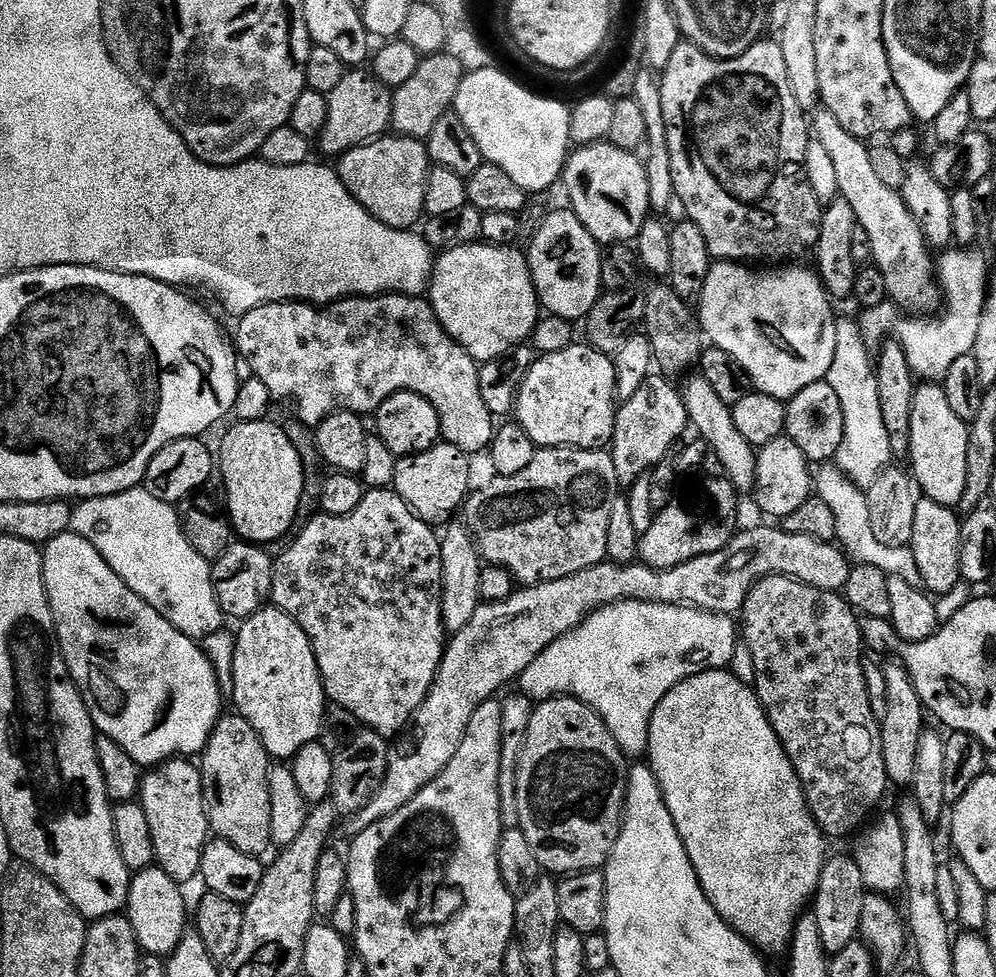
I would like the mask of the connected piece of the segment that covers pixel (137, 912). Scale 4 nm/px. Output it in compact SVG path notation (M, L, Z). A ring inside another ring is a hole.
M153 866L144 869L143 872L137 872L131 877L130 887L128 890L128 899L126 901L127 919L130 921L133 932L136 933L136 940L140 943L141 949L145 953L153 952L156 956L167 957L176 951L180 941L186 935L186 929L190 924L190 912L184 909L184 896L180 893L181 885L173 881L171 876L164 873L163 868Z

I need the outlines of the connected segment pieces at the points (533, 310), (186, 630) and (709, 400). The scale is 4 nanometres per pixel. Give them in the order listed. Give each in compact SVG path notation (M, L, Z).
M477 242L439 253L432 266L432 279L426 296L432 305L438 322L477 362L500 360L507 357L520 343L527 341L536 331L542 319L540 299L532 285L532 271L528 269L528 258L519 247L495 248L493 244Z
M143 486L113 496L79 501L72 509L70 528L94 546L94 550L108 563L110 570L131 592L145 600L153 612L162 614L162 618L166 618L166 622L170 622L182 634L200 642L225 623L226 616L221 611L213 590L213 569L209 561L194 551L188 539L184 537L177 509L154 498Z
M704 375L695 376L684 396L691 427L700 431L701 438L705 440L703 443L710 449L711 455L716 456L718 462L722 462L727 483L737 493L751 493L756 487L756 452L752 444L746 442L746 438L742 438L738 426L734 426L731 407L718 398L717 391L710 386Z

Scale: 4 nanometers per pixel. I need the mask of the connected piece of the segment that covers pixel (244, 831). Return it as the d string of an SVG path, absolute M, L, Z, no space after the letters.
M238 714L231 715L221 715L216 721L216 728L202 753L202 776L209 789L216 788L214 828L220 831L217 833L238 846L238 850L251 856L260 856L272 844L272 807L268 793L270 757L259 736L249 728L247 722Z

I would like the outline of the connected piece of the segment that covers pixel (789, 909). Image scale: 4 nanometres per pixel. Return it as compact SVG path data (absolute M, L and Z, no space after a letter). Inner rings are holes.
M732 670L699 672L678 682L678 686L674 686L674 690L670 690L670 694L666 694L666 698L662 698L662 702L658 702L658 706L650 718L646 763L652 773L656 775L656 781L664 795L664 804L670 812L670 818L674 820L674 826L686 846L686 854L694 866L698 882L702 886L706 898L714 906L714 910L718 910L720 917L761 953L780 952L783 948L785 951L794 935L798 917L801 915L799 912L803 910L804 903L807 900L809 903L816 895L816 887L826 859L826 853L824 853L826 837L820 831L816 819L808 809L798 774L794 770L790 758L785 754L778 734L774 734L768 716L764 713L764 707L760 705L760 699L757 698L755 691L749 685L747 688L732 673Z

